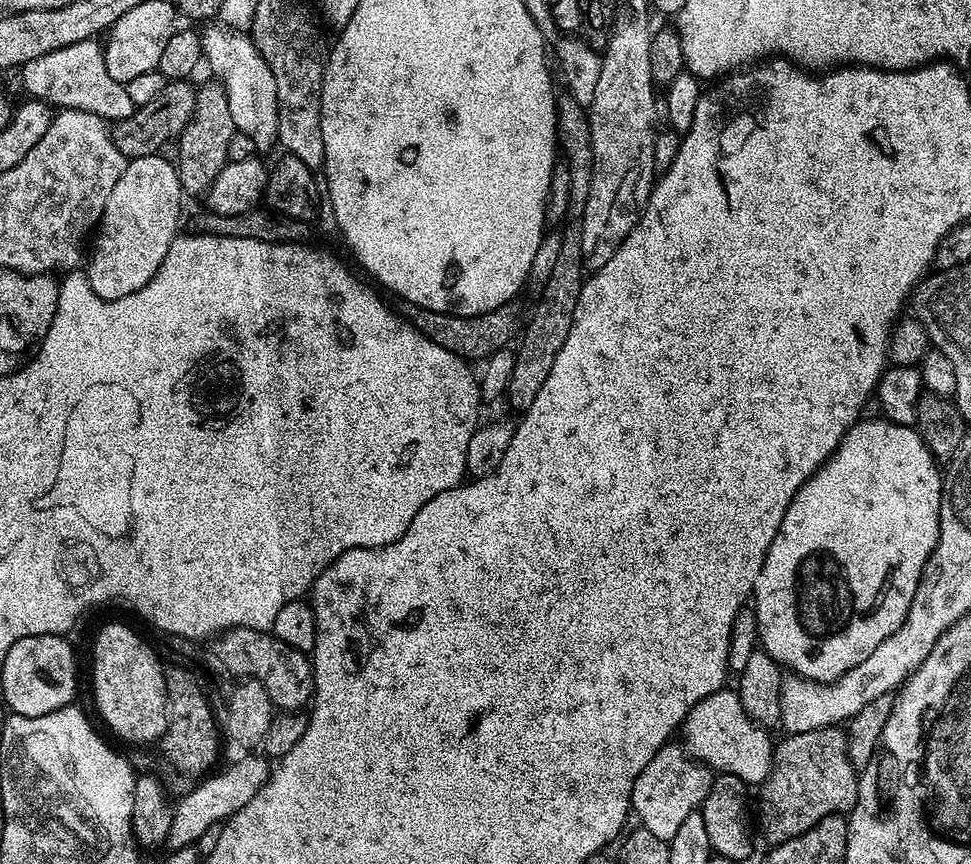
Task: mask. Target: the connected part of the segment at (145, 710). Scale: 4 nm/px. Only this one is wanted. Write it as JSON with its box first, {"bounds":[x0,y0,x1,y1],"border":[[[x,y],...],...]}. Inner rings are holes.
{"bounds":[92,624,168,746],"border":[[[104,624],[92,644],[92,696],[108,728],[132,746],[159,741],[168,725],[165,665],[128,624]]]}

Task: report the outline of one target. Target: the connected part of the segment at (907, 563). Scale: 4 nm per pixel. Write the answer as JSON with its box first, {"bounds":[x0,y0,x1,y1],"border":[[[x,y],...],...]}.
{"bounds":[754,418,943,684],"border":[[[883,418],[857,420],[855,426],[844,435],[842,442],[836,447],[836,452],[801,486],[798,494],[794,494],[794,498],[782,518],[782,526],[778,530],[778,534],[774,538],[774,542],[770,542],[770,550],[762,562],[762,570],[758,574],[754,593],[756,621],[760,631],[759,647],[780,666],[785,669],[788,667],[789,673],[805,676],[807,680],[816,680],[819,684],[832,683],[832,664],[834,664],[834,654],[838,652],[838,646],[850,644],[858,662],[862,662],[862,658],[866,658],[866,654],[870,654],[870,646],[864,642],[864,636],[874,636],[888,628],[898,630],[910,610],[910,602],[914,602],[914,590],[918,590],[922,570],[938,542],[940,499],[943,493],[941,465],[928,447],[924,445],[924,439],[919,432],[907,424],[895,424]]]}

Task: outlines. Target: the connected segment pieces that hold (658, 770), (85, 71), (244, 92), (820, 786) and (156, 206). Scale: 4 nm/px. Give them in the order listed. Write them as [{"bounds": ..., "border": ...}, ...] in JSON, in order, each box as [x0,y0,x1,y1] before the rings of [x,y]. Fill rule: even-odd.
[{"bounds":[632,746,714,841],"border":[[[665,746],[654,754],[648,768],[638,774],[632,791],[632,811],[638,814],[640,827],[650,830],[654,838],[671,841],[678,834],[678,826],[690,818],[692,812],[701,807],[710,792],[714,773],[706,764],[689,758],[683,747]],[[652,796],[656,796],[656,804],[660,808],[652,808]]]},{"bounds":[21,40,136,122],"border":[[[96,40],[78,42],[50,54],[34,58],[21,67],[22,82],[29,97],[44,100],[59,109],[86,110],[98,114],[104,120],[115,122],[129,117],[135,112],[136,105],[130,101],[124,85],[109,76],[101,43]]]},{"bounds":[200,26,278,154],"border":[[[223,26],[215,27],[203,29],[200,37],[203,59],[212,67],[211,75],[225,88],[235,131],[244,132],[246,138],[250,138],[250,142],[256,147],[256,152],[264,154],[262,152],[268,152],[272,147],[275,149],[278,144],[278,86],[274,86],[274,74],[247,31]]]},{"bounds":[759,727,858,846],"border":[[[843,727],[794,732],[775,745],[772,771],[759,785],[760,828],[775,846],[806,834],[822,818],[851,813],[858,798],[858,769],[848,757],[848,737]]]},{"bounds":[86,154,182,300],"border":[[[157,154],[128,160],[124,165],[122,178],[110,190],[110,198],[106,198],[106,210],[102,214],[98,231],[95,233],[96,245],[92,248],[92,257],[88,260],[86,275],[88,287],[103,300],[117,300],[126,296],[134,296],[146,282],[160,269],[166,258],[166,250],[170,250],[173,240],[178,235],[176,227],[180,224],[180,198],[182,191],[179,182],[177,165],[170,159],[163,160],[163,155]]]}]

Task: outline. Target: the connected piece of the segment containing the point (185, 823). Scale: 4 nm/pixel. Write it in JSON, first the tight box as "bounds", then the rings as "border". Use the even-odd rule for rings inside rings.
{"bounds":[167,754,270,848],"border":[[[260,754],[244,756],[241,760],[234,761],[225,772],[220,772],[217,776],[212,775],[205,775],[195,788],[179,797],[172,814],[167,841],[172,848],[195,845],[196,840],[209,829],[211,823],[223,822],[238,810],[242,810],[242,806],[246,806],[246,802],[250,802],[250,798],[254,798],[254,794],[258,794],[258,790],[262,790],[262,786],[267,782],[270,764]]]}

